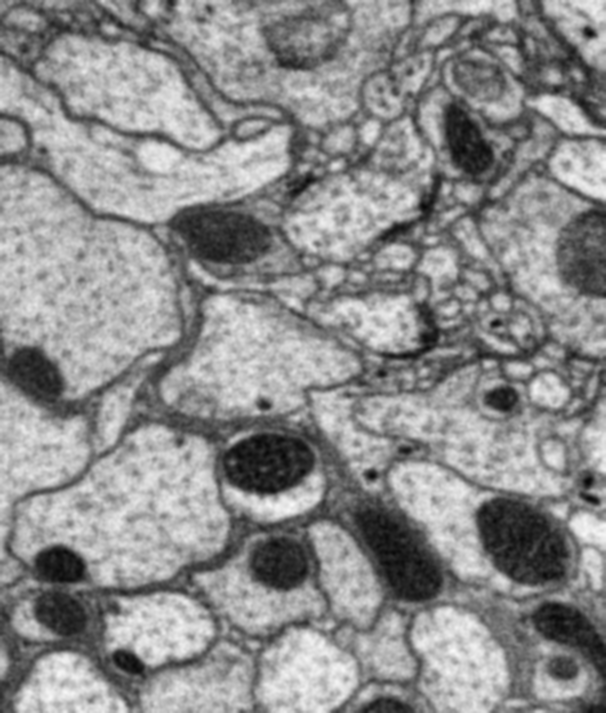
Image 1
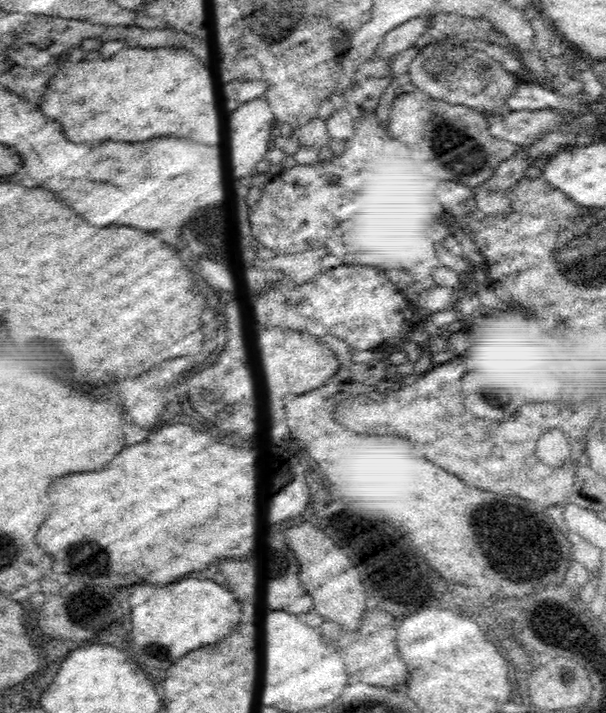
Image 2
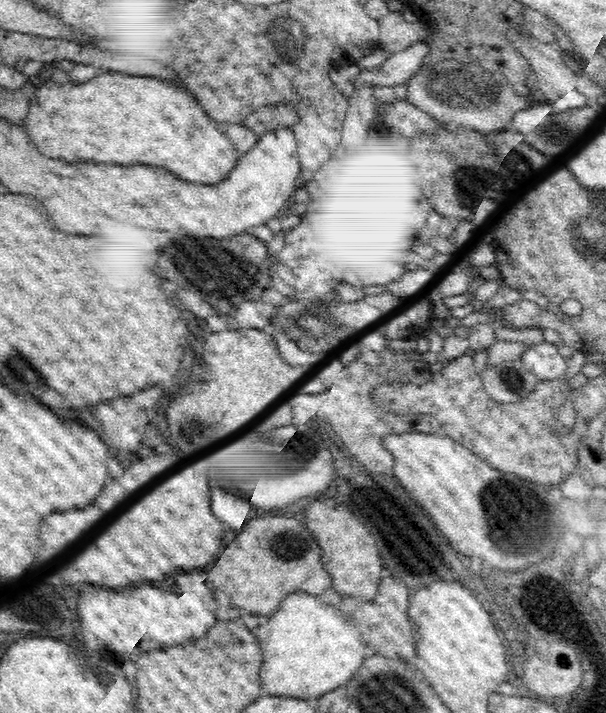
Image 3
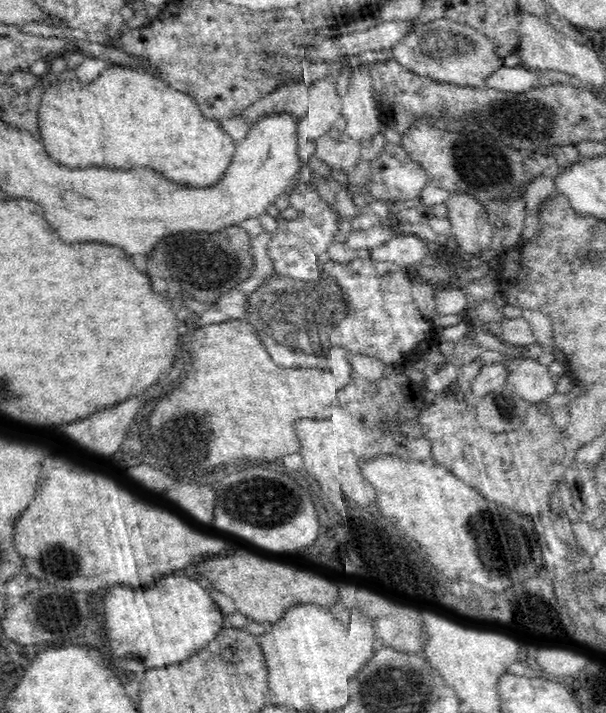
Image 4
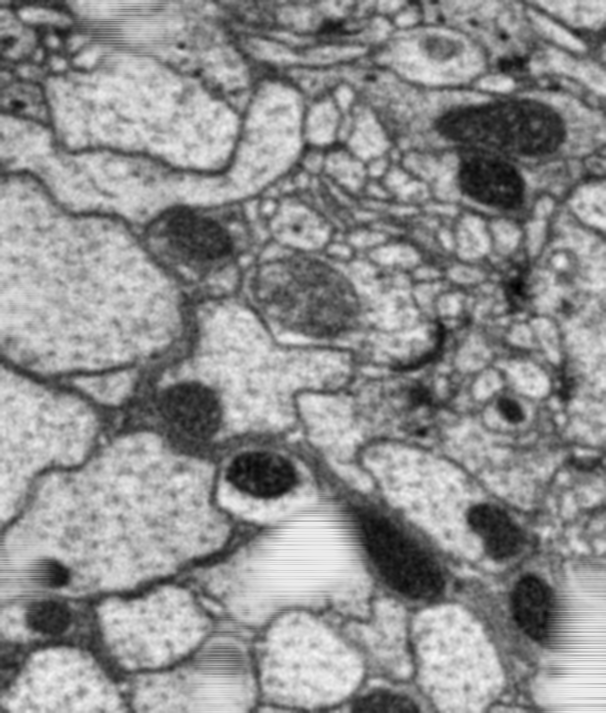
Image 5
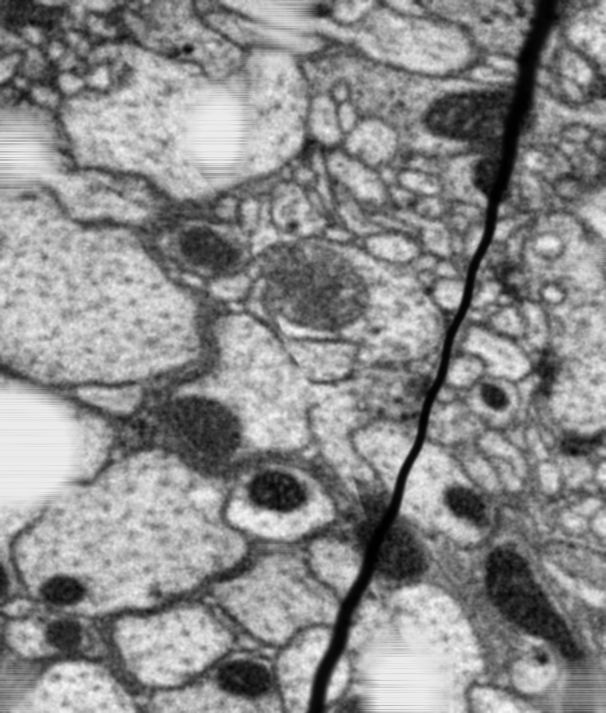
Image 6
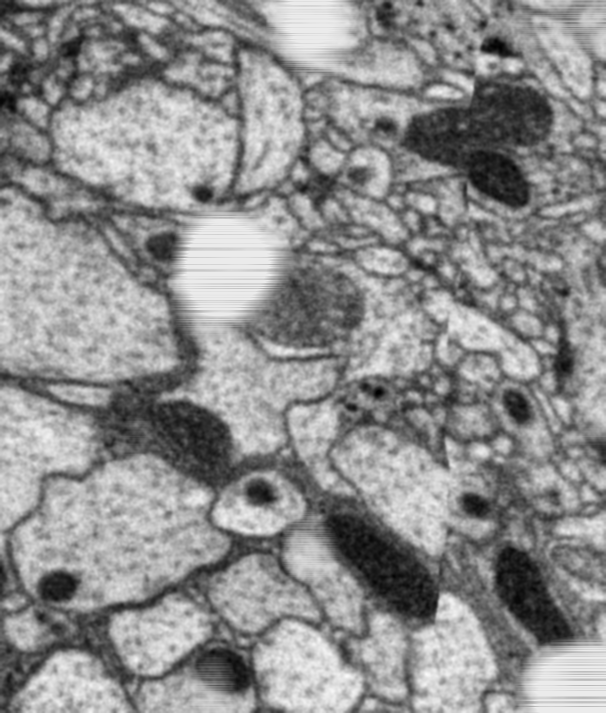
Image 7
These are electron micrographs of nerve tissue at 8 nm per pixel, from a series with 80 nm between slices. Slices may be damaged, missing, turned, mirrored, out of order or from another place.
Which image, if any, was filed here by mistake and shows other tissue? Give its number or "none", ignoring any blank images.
none

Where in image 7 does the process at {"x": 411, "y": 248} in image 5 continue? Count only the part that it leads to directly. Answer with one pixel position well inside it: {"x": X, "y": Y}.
{"x": 388, "y": 262}

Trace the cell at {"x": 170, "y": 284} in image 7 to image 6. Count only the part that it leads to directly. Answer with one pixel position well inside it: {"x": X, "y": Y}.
{"x": 224, "y": 288}

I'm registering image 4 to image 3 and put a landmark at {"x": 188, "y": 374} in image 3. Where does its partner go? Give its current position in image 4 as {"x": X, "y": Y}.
{"x": 177, "y": 374}

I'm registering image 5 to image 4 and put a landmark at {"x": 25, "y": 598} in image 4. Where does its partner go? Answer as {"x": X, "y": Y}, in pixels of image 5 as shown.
{"x": 19, "y": 602}

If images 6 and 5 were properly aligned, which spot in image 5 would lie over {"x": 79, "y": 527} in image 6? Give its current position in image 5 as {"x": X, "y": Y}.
{"x": 64, "y": 512}

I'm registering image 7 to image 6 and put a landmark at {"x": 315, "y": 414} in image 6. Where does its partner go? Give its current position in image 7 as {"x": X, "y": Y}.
{"x": 294, "y": 411}

